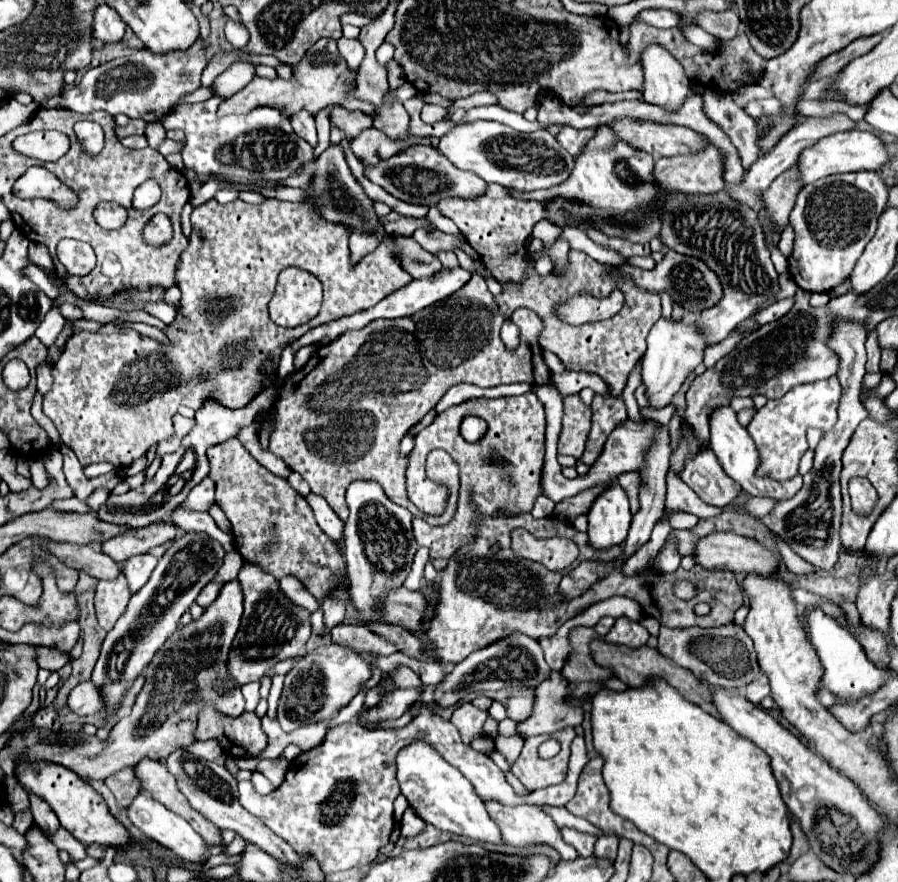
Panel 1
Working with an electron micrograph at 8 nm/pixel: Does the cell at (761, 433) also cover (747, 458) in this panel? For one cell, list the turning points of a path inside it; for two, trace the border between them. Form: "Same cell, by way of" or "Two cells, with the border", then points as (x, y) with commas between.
Two cells, with the border (747, 427), (747, 432), (751, 435), (760, 458), (756, 477), (767, 477), (771, 478), (771, 480), (785, 481), (786, 479), (794, 478), (798, 473)

